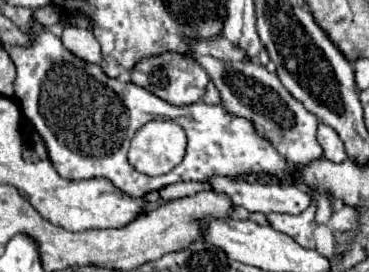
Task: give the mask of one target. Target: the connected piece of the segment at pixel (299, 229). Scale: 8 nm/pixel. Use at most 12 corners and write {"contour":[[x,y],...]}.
{"contour":[[309,188],[305,212],[267,214],[271,228],[291,236],[303,248],[315,248],[313,230],[319,192]]}

